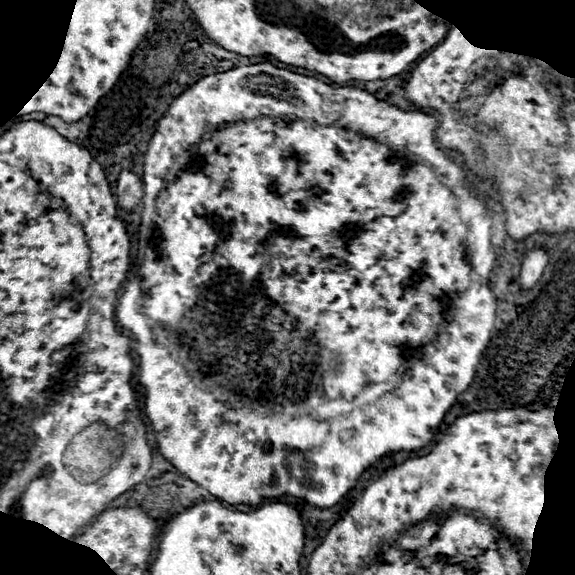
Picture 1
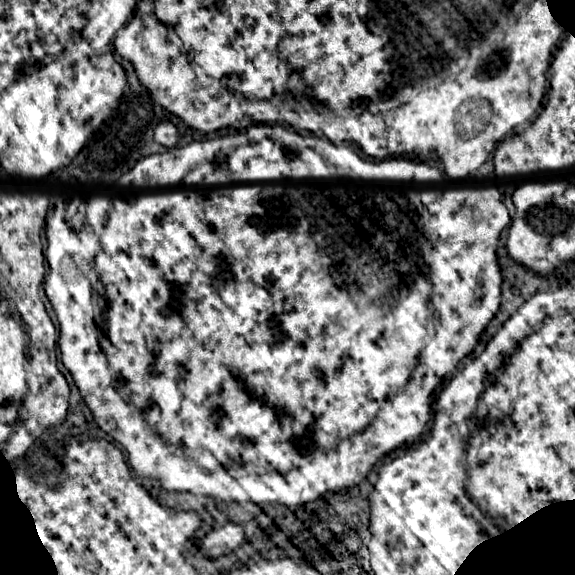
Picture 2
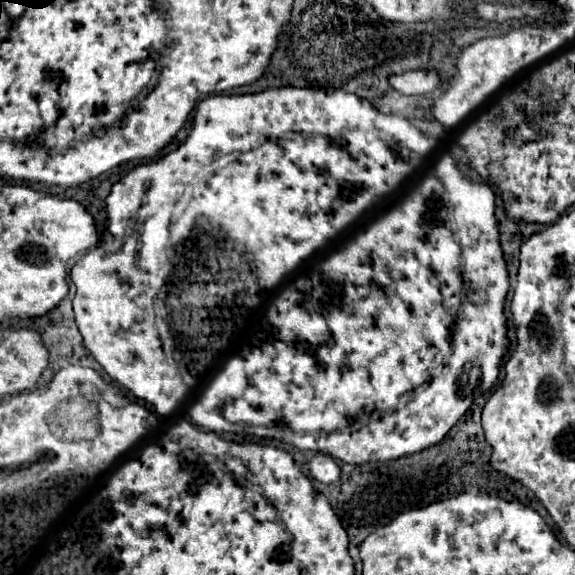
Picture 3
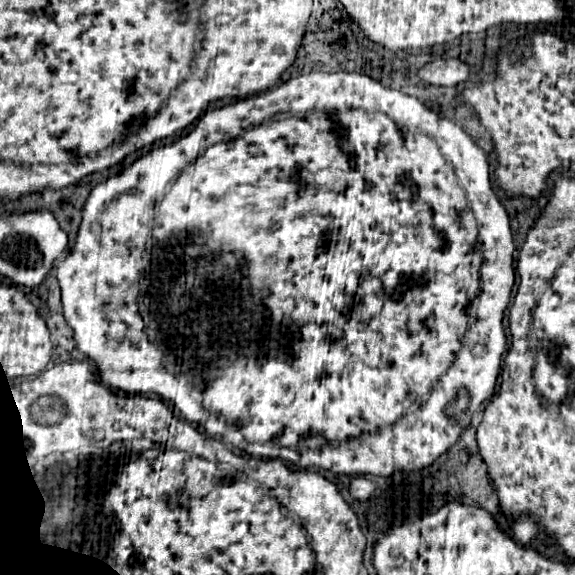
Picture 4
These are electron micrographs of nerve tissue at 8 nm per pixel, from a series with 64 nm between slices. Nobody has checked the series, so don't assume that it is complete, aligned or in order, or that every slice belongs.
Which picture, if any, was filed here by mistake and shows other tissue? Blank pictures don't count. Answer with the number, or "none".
none

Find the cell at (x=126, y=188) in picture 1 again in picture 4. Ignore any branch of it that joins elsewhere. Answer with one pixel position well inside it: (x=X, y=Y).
(x=360, y=489)

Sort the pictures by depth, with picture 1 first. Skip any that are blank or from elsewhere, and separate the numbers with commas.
1, 3, 2, 4

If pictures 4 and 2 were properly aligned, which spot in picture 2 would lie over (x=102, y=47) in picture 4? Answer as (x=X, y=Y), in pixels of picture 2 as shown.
(x=544, y=451)

